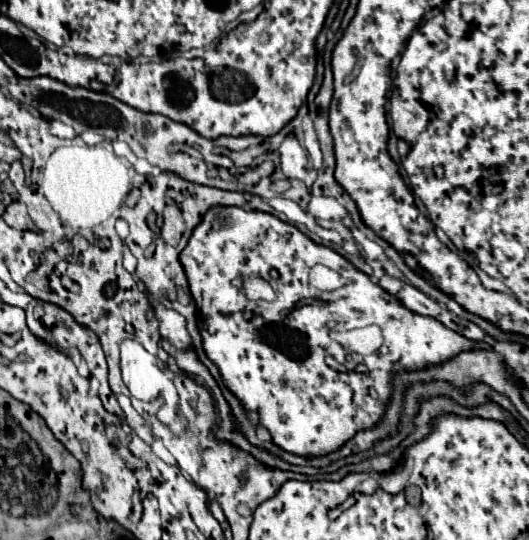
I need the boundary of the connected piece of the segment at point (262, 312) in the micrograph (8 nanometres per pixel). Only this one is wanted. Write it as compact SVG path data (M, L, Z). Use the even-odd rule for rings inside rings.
M212 206L210 210L206 210L200 224L192 230L186 248L180 252L180 264L184 266L190 294L198 308L198 328L204 352L218 366L224 386L240 400L250 416L254 414L258 418L258 426L264 426L270 432L272 442L278 448L296 456L326 456L340 450L350 438L354 438L356 432L376 426L390 402L394 372L412 372L424 370L428 366L438 366L460 352L474 350L476 346L484 346L484 350L488 350L486 342L472 342L446 328L436 318L410 312L396 296L388 294L378 284L368 282L368 276L354 268L354 264L348 262L342 254L334 252L328 246L312 242L296 226L282 222L266 212L244 210L240 206ZM316 264L324 264L336 270L346 280L346 286L332 292L312 288L308 282L308 272ZM248 276L264 278L274 288L276 300L252 302L244 298L246 294L242 292L242 288L236 288L232 280L246 280ZM328 322L338 322L344 330L364 328L368 324L380 326L384 344L374 356L370 356L368 374L360 374L354 370L338 372L324 362L326 348L330 346L326 326ZM370 388L378 392L378 398L370 396Z

